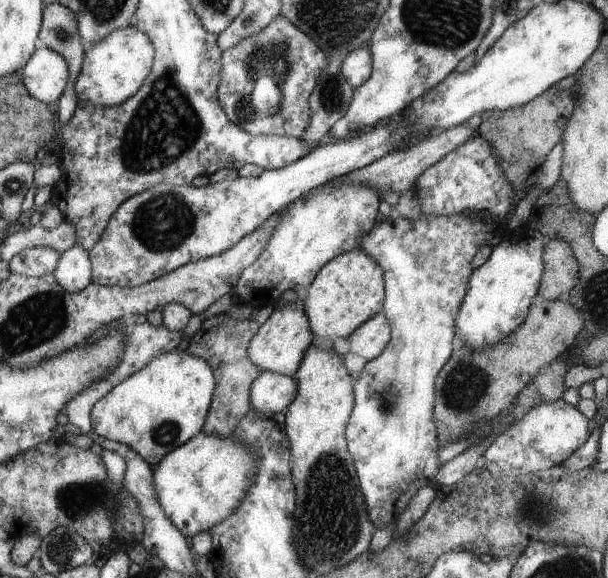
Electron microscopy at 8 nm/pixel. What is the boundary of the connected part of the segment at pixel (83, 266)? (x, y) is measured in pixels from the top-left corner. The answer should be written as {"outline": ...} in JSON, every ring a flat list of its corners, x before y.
{"outline":[[76,244,61,253,53,275,67,291,77,293,91,283,93,268,88,252]]}

